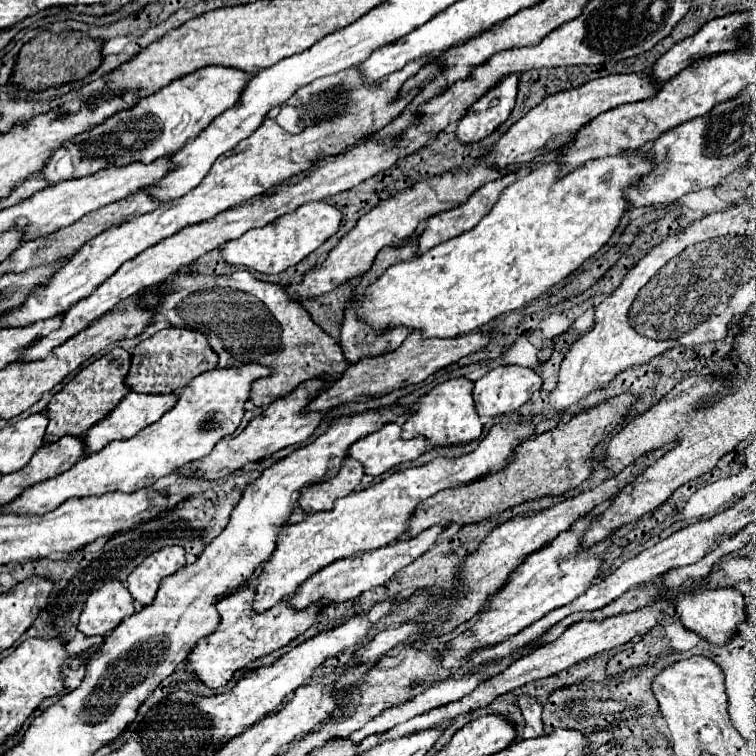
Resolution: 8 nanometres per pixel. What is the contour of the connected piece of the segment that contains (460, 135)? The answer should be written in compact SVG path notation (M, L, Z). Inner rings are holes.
M510 74L506 76L498 86L494 86L490 92L484 94L470 110L468 114L458 122L454 134L462 144L480 142L486 136L490 136L496 128L500 128L516 102L516 86L518 76Z

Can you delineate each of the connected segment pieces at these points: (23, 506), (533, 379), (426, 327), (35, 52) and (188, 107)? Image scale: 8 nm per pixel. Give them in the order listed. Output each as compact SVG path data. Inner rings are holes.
M244 364L244 366L232 366L232 368L214 368L214 370L208 370L208 372L200 374L200 376L196 376L178 394L176 406L170 412L166 412L158 422L154 422L152 426L144 428L142 432L138 432L130 440L116 440L116 442L104 446L98 454L86 456L84 460L76 462L64 474L60 474L56 478L50 478L46 482L40 482L40 484L28 488L28 490L24 490L24 494L20 498L16 498L12 504L4 506L4 510L12 510L14 514L46 514L46 512L58 508L62 502L66 502L70 498L106 494L106 492L116 492L116 490L120 490L120 492L136 492L136 490L152 486L158 478L174 472L182 464L208 456L214 450L214 446L216 446L218 440L222 440L224 436L234 434L234 430L240 426L242 416L246 412L244 404L248 402L252 382L256 382L260 378L266 378L268 374L272 374L272 370L268 366L262 366L262 364Z
M498 366L474 384L474 404L480 416L500 416L516 412L534 392L542 388L542 378L522 366Z
M622 152L614 158L590 160L564 178L558 178L560 168L556 160L546 162L508 186L476 228L434 246L416 260L390 266L360 294L356 314L368 322L376 334L404 326L408 330L420 330L424 338L454 338L484 326L504 312L518 310L580 268L586 258L610 240L628 206L624 190L650 170L652 164L648 160L644 162L640 152Z
M40 32L34 40L22 46L16 58L14 72L10 76L10 84L32 92L42 92L46 88L58 88L74 80L84 80L100 66L102 62L100 48L102 48L100 40L92 40L80 32L66 32L66 34Z
M206 66L184 78L178 78L172 84L158 90L156 94L142 98L132 110L118 112L106 120L106 122L126 122L126 124L140 122L140 138L134 140L132 130L118 128L116 132L112 132L110 138L104 136L102 144L98 144L98 148L94 148L92 142L96 142L96 140L92 138L92 134L100 134L100 128L106 134L106 128L98 126L98 128L82 134L80 138L76 138L72 144L68 144L68 148L64 146L64 148L56 150L52 160L42 170L42 174L46 176L46 180L50 184L58 184L62 180L90 176L90 174L106 168L108 164L116 164L116 166L124 166L128 162L150 164L160 156L174 154L176 150L180 150L184 146L184 140L190 142L192 138L196 138L208 126L208 122L212 122L216 116L220 116L224 110L232 108L238 102L240 90L244 90L244 86L248 86L248 78L252 78L252 74L236 70L236 68L224 68L224 66Z

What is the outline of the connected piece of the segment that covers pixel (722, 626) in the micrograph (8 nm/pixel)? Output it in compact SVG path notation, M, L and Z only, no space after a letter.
M718 588L718 590L698 590L688 598L680 598L676 602L678 616L682 624L690 630L706 638L716 646L726 646L732 636L738 632L738 626L748 620L748 606L744 602L742 592L734 588Z

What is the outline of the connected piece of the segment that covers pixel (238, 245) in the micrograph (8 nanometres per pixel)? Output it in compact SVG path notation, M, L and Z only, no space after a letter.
M308 202L300 206L296 212L278 216L272 224L266 224L264 228L252 228L246 234L242 234L236 240L230 240L222 248L222 258L228 264L244 266L262 274L278 274L284 272L290 266L296 266L302 262L310 252L314 252L324 240L334 236L340 228L342 214L338 208L326 204L326 202Z

